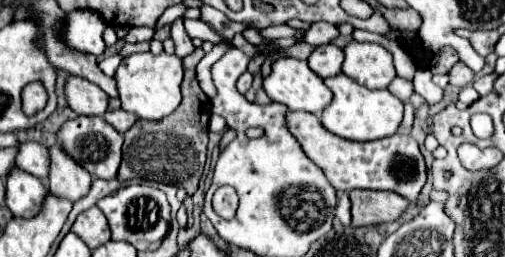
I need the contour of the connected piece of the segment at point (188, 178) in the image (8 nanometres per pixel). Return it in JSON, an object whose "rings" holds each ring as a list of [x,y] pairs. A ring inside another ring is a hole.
{"rings":[[[196,47],[194,53],[184,57],[184,81],[182,81],[182,103],[180,107],[160,119],[160,121],[144,121],[138,119],[126,133],[124,133],[124,157],[122,157],[122,167],[118,171],[118,181],[128,181],[128,179],[138,179],[138,165],[154,165],[152,171],[148,171],[148,179],[170,183],[170,185],[180,185],[186,189],[188,195],[192,195],[198,187],[198,181],[202,177],[202,169],[206,163],[206,145],[208,145],[208,119],[210,119],[210,99],[208,95],[200,89],[198,79],[196,79],[196,65],[204,57],[202,47]]]}

